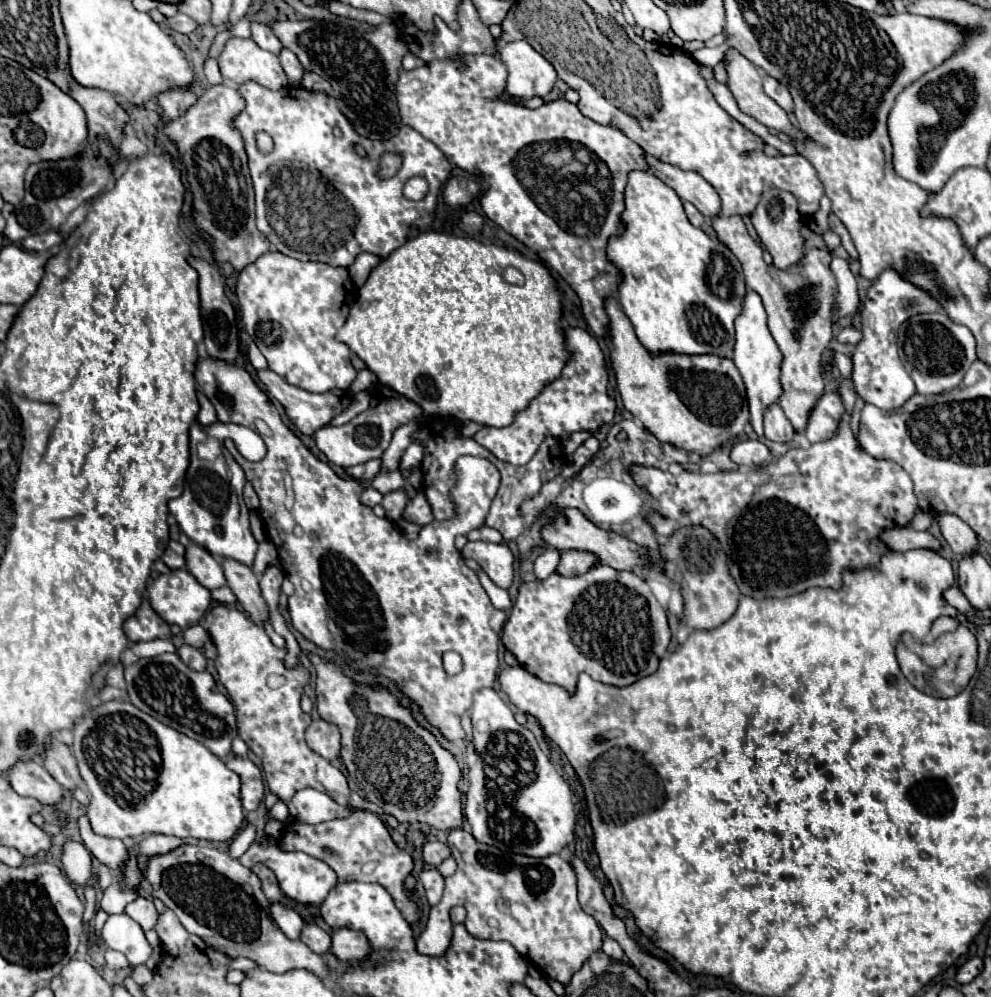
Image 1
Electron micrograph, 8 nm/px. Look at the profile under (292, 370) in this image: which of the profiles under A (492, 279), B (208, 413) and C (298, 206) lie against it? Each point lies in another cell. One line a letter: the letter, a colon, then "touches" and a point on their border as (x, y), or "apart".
A: touches (342, 326)
B: apart
C: touches (309, 260)

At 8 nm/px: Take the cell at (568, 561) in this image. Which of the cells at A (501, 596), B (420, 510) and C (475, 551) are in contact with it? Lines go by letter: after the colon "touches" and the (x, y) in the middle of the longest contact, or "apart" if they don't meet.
A: apart
B: apart
C: apart

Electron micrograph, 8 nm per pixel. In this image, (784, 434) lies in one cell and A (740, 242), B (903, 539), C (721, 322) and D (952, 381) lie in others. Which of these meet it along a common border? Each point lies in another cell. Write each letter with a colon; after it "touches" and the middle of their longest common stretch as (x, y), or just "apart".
A: touches (787, 417)
B: apart
C: apart
D: apart

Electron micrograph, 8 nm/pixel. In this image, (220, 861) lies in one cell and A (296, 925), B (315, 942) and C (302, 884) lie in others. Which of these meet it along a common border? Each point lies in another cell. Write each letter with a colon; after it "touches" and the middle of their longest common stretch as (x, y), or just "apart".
A: touches (279, 927)
B: touches (310, 948)
C: touches (244, 865)

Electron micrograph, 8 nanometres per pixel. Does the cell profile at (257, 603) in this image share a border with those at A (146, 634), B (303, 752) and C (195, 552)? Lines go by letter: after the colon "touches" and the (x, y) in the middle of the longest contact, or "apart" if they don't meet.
A: apart
B: touches (249, 617)
C: touches (223, 571)

